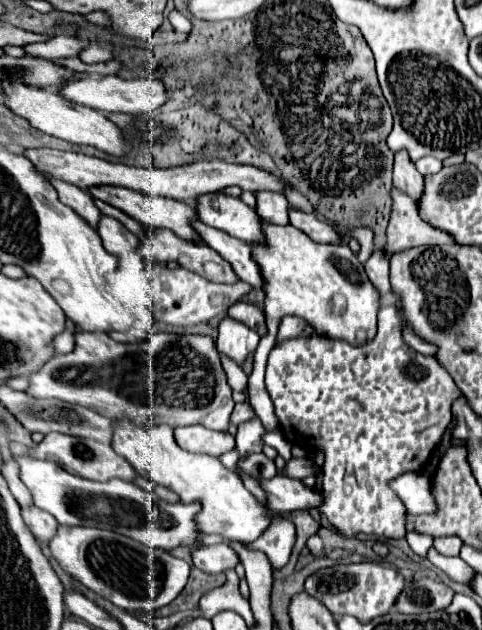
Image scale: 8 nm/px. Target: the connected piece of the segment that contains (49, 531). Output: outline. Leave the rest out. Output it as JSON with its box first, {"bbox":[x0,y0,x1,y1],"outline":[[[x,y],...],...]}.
{"bbox":[23,506,59,542],"outline":[[[35,506],[23,510],[23,520],[39,542],[49,542],[59,528],[59,522],[53,516],[49,516],[47,512],[43,512]]]}

